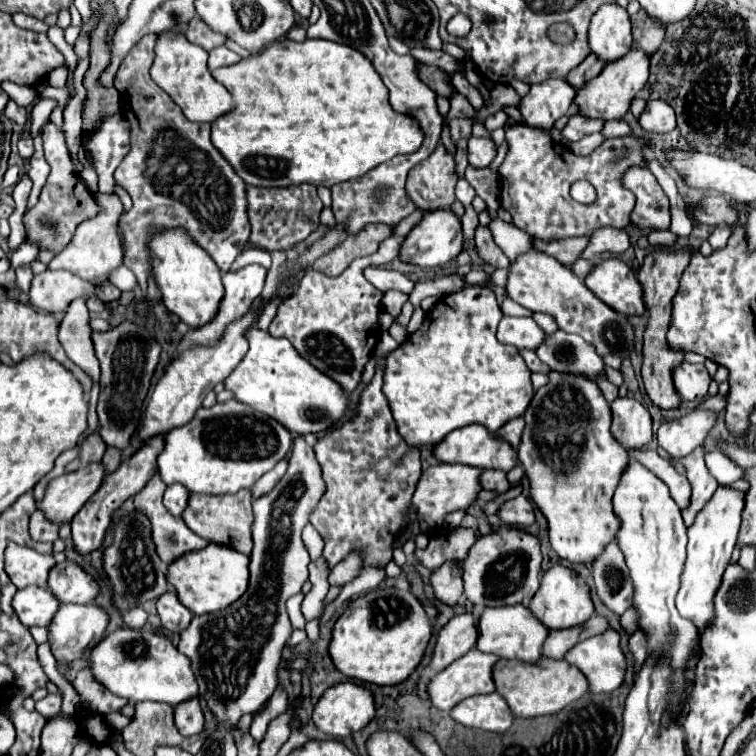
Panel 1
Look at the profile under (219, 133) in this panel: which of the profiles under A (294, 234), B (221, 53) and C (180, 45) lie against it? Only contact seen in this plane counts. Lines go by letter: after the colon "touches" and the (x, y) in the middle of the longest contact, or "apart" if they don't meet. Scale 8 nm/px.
A: touches (296, 184)
B: touches (227, 65)
C: touches (229, 92)

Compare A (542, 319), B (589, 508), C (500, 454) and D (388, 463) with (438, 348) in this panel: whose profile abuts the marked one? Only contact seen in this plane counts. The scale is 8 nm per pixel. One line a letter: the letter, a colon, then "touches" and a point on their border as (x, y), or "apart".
A: apart
B: touches (529, 404)
C: touches (465, 426)
D: touches (389, 403)

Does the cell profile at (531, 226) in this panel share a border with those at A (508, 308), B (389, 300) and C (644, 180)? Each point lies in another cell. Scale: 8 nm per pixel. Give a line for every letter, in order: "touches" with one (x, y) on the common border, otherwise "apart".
A: apart
B: apart
C: touches (631, 190)

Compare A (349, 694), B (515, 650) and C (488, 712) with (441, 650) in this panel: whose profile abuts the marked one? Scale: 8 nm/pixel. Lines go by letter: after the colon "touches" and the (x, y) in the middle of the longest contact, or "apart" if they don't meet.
A: apart
B: touches (476, 629)
C: apart

